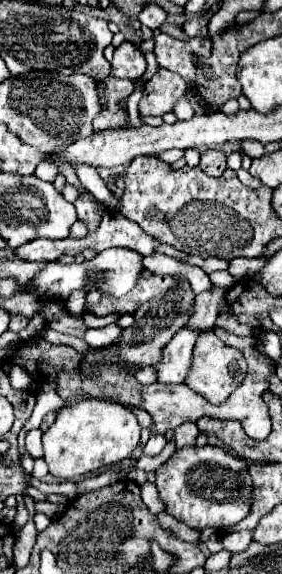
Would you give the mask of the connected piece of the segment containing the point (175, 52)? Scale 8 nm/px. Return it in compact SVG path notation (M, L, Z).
M159 33L155 37L155 55L157 55L157 63L159 67L165 67L169 71L179 73L187 83L193 83L193 75L197 71L193 71L193 54L201 55L201 57L209 57L211 55L210 38L200 39L198 37L191 38L187 42L177 41L165 33Z

